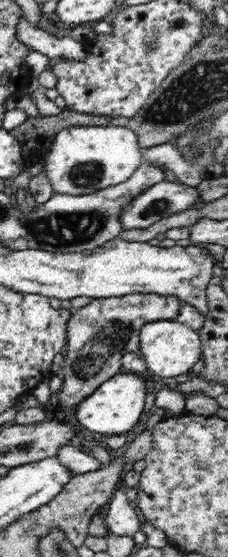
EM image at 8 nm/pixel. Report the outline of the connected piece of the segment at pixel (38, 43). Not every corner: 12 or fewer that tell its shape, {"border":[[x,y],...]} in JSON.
{"border":[[19,18],[16,36],[54,60],[83,61],[82,42],[61,39]]}

